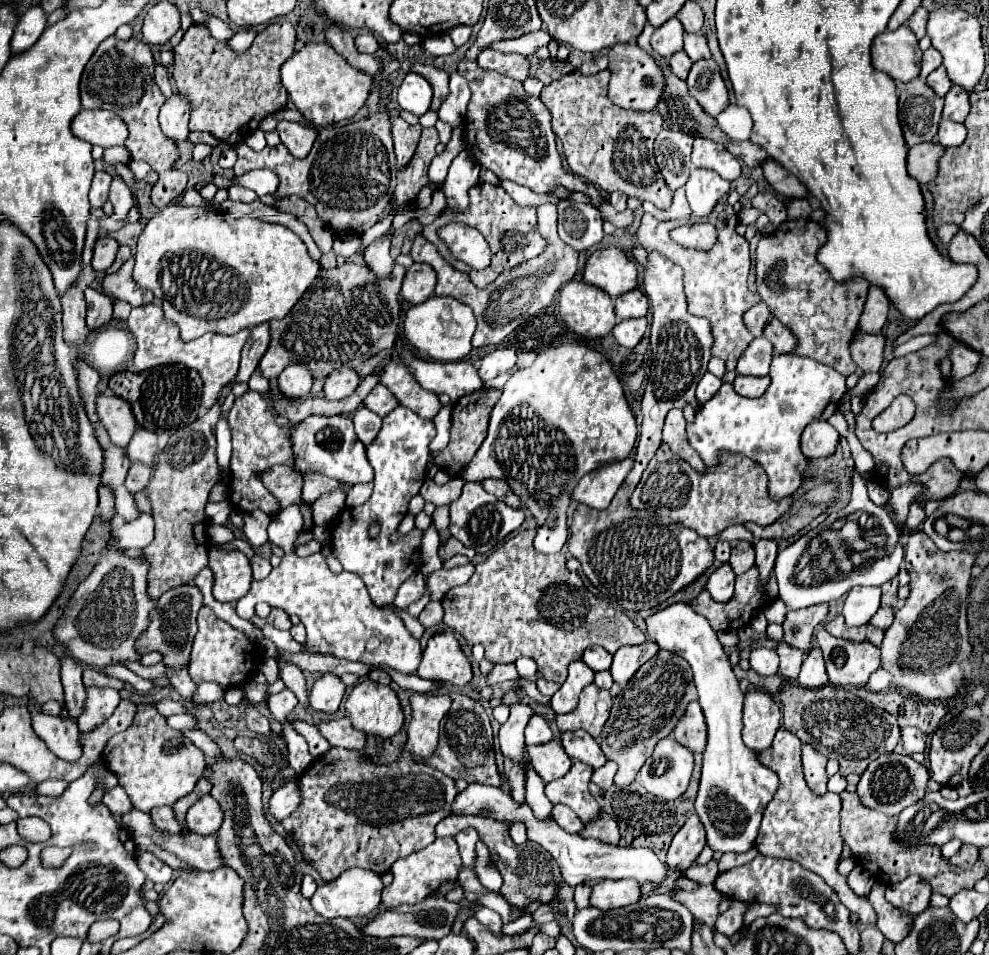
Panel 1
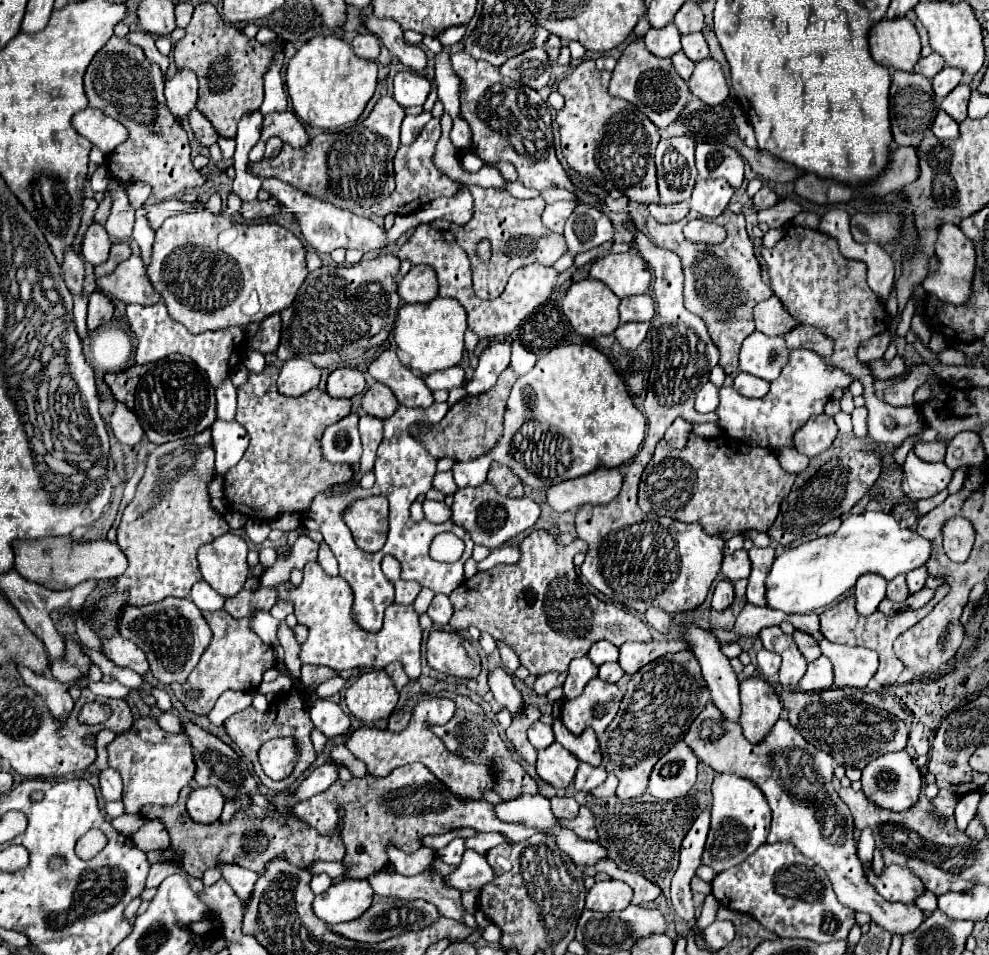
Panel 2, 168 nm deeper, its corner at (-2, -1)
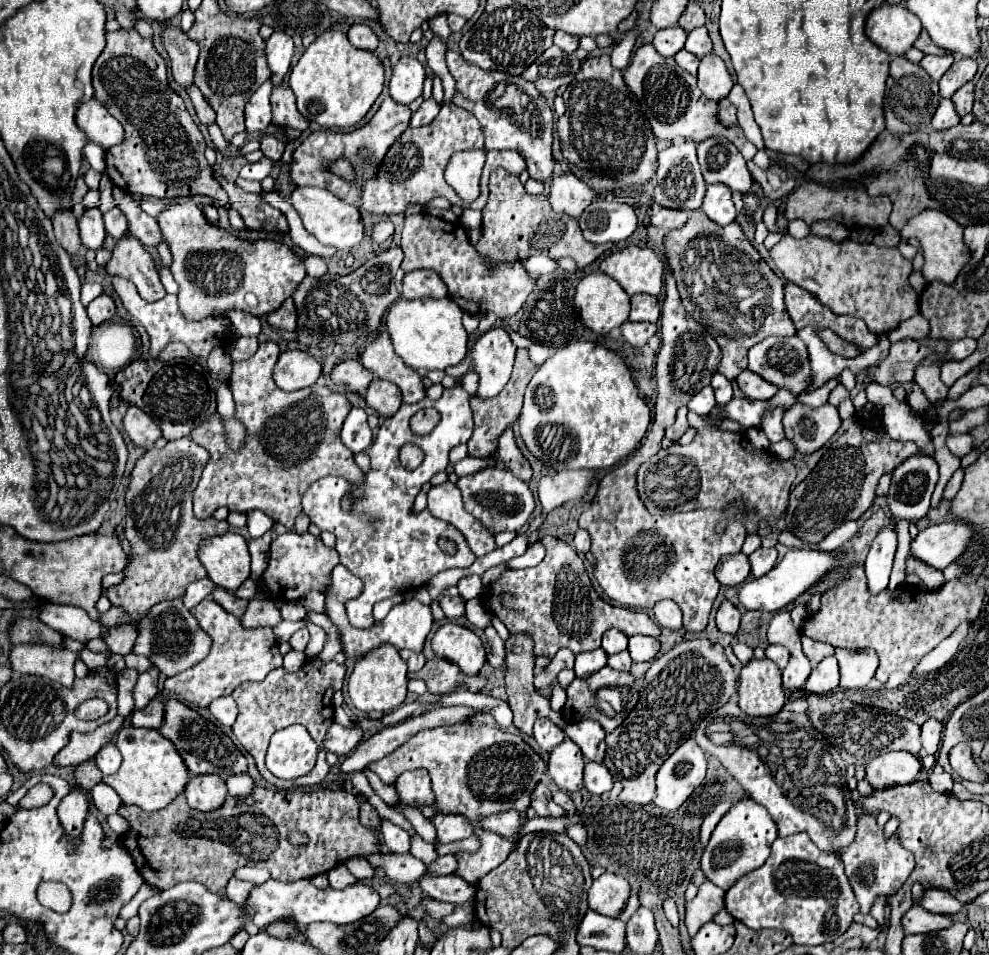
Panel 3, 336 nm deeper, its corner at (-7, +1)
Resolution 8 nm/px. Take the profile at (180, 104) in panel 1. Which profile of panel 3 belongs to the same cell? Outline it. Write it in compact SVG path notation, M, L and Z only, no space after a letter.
M162 22L160 38L170 56L170 68L172 68L174 80L182 88L188 88L192 84L194 66L198 60L198 50L200 50L198 44L190 40L180 26L170 26L166 22Z

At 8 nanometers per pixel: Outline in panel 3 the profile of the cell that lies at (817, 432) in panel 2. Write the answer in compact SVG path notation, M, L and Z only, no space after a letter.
M794 404L782 418L786 438L802 454L812 454L822 448L840 428L838 408L824 404L818 408L806 404Z

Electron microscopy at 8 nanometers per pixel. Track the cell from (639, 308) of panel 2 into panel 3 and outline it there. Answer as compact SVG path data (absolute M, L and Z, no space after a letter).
M634 294L632 296L632 322L658 322L660 316L660 300L648 294Z

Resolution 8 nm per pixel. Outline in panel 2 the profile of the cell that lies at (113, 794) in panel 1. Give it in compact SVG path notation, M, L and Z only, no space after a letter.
M107 768L99 776L99 784L101 784L101 794L103 794L105 802L119 802L121 800L123 784L121 784L119 772L113 772L113 768Z

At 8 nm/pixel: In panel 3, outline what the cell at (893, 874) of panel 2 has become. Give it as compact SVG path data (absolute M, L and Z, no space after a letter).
M866 812L858 816L858 830L856 830L854 842L848 844L846 848L842 848L838 856L844 862L846 876L858 898L862 914L870 912L870 906L878 896L894 894L908 880L910 872L914 870L914 856L900 844L898 834L892 834L890 838L886 838L884 830L878 828L878 824L876 824L876 816L866 814Z

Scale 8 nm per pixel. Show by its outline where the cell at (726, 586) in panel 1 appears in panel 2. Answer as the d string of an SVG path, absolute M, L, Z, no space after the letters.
M721 580L715 586L711 606L713 606L713 610L725 610L731 604L733 604L733 582L731 580Z

